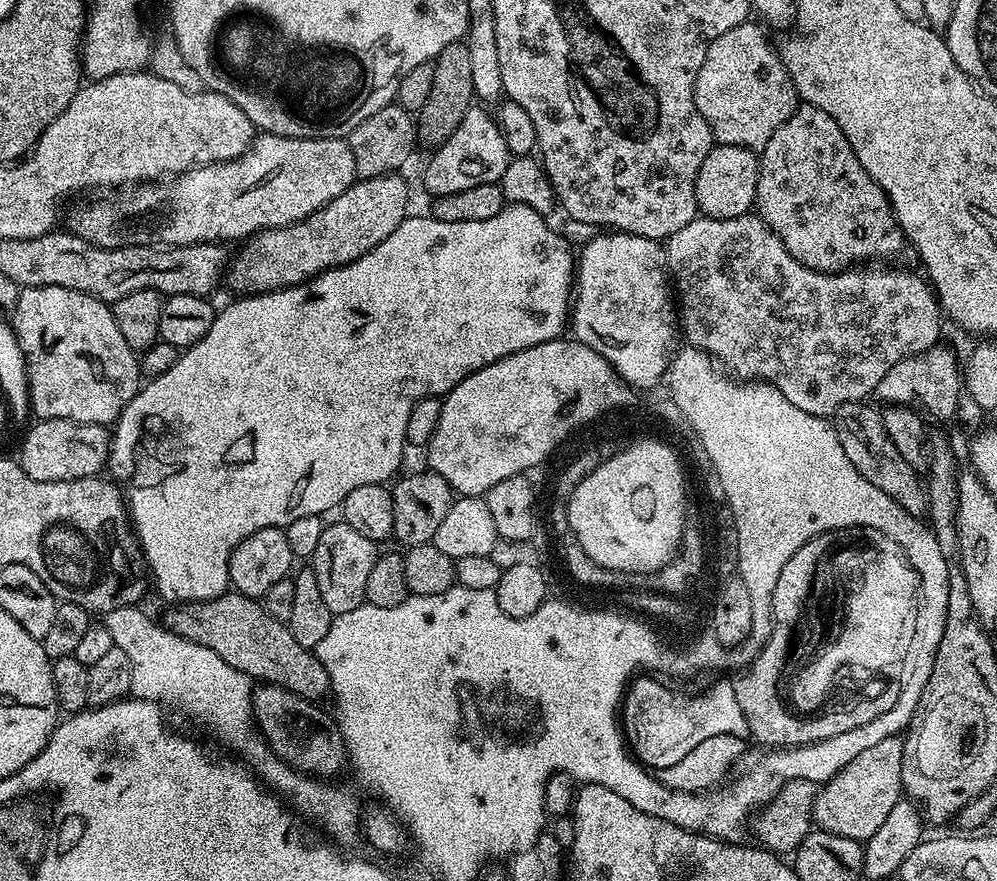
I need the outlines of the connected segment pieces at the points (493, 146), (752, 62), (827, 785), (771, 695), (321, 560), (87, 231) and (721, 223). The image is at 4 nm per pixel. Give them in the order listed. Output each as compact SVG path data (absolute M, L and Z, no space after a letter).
M487 107L468 108L462 122L458 122L458 130L454 130L454 134L450 134L450 138L446 138L446 142L431 153L432 157L424 168L424 188L429 197L458 194L462 190L470 190L470 186L495 184L502 180L510 153L506 138L502 138L500 125L484 108Z
M753 22L734 26L708 44L706 62L698 70L694 102L706 118L716 144L762 150L774 130L790 118L798 106L794 82L780 60L779 51L768 45L764 32Z
M900 736L882 738L870 750L862 750L850 766L838 770L834 778L823 781L816 793L816 801L812 807L812 819L815 827L821 832L829 832L842 838L850 838L861 842L878 831L894 804L902 798L902 750L904 742Z
M765 640L764 649L756 655L753 663L746 670L741 671L734 680L736 705L741 710L743 720L750 722L750 726L748 725L749 735L760 736L761 742L772 744L768 746L773 749L797 748L799 744L813 744L819 740L830 738L834 734L842 734L845 730L854 730L854 726L863 726L866 722L878 718L878 714L886 714L886 710L890 710L890 706L894 706L894 702L898 698L896 688L892 687L888 689L888 692L885 692L884 696L861 704L861 707L853 709L853 712L822 718L816 724L802 724L800 720L792 722L792 720L786 720L788 718L786 708L778 708L778 702L776 702L774 682L778 678L780 660L784 660L784 656L772 656L772 644Z
M343 522L325 523L322 539L310 558L310 567L314 578L318 578L318 587L326 606L333 617L346 614L358 605L365 603L366 581L370 579L370 569L374 566L378 555L377 541L366 538L366 534L358 534L354 526Z
M260 134L253 139L253 142L242 155L226 162L216 162L214 164L202 164L194 168L189 168L187 172L181 172L179 176L165 179L163 182L145 182L135 185L131 189L129 196L124 196L121 200L104 200L101 204L88 204L85 208L76 208L68 216L67 231L72 232L78 238L90 242L94 246L103 248L121 248L122 246L146 246L154 244L157 246L171 246L173 244L215 244L217 242L229 242L237 240L243 242L249 236L254 236L266 228L284 228L288 224L297 224L299 220L305 220L310 214L314 214L322 206L334 202L342 190L346 190L350 185L355 184L358 177L354 166L354 154L350 150L347 139L337 138L314 138L313 140L303 140L293 136L274 136L271 134Z
M756 214L725 220L700 216L691 220L686 226L682 226L678 234L668 239L666 251L667 269L671 283L674 285L675 299L678 301L678 324L682 329L683 339L685 336L688 339L685 341L691 347L701 348L702 351L707 352L713 361L723 365L735 379L741 382L763 382L774 385L778 390L782 390L786 402L794 402L794 406L798 406L798 410L806 410L806 414L832 418L842 406L867 401L875 393L878 382L882 382L886 370L894 366L894 362L902 362L902 358L910 358L914 354L922 354L928 348L937 347L942 336L940 333L942 309L936 299L935 291L923 275L915 276L912 272L899 272L896 268L888 268L892 266L856 266L842 272L813 272L806 265L799 264L789 254L786 246L782 246L778 234L774 234L768 223Z

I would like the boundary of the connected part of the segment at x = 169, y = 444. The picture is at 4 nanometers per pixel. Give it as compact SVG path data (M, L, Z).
M509 203L501 212L494 214L494 218L486 218L486 222L442 222L431 214L425 214L425 216L415 216L415 214L412 214L401 222L398 230L394 230L394 234L390 234L390 238L378 242L378 246L374 246L374 250L362 254L362 258L358 258L354 262L344 264L341 268L326 270L314 278L303 280L301 284L293 284L291 288L279 288L273 292L241 295L239 298L236 298L233 304L226 305L224 309L221 307L216 313L210 330L206 330L204 337L198 342L194 342L194 346L183 349L178 362L174 362L174 366L170 366L170 370L166 370L166 374L162 374L153 380L148 380L141 387L140 391L134 394L134 398L130 398L130 402L122 410L122 414L116 419L114 425L112 448L108 452L106 468L109 473L112 471L110 473L111 479L117 485L125 486L124 484L128 484L128 488L126 487L126 503L128 505L130 523L139 541L140 551L144 554L144 562L147 571L150 573L154 592L156 588L157 594L162 599L169 600L167 603L172 606L218 598L224 592L229 591L230 588L228 583L230 554L243 540L250 538L250 534L254 534L263 528L285 529L290 522L294 522L294 518L306 518L307 516L323 517L325 515L324 512L330 511L331 508L339 509L343 505L346 494L350 494L350 490L354 490L358 486L370 486L371 484L387 485L401 471L401 469L399 470L400 463L404 460L404 448L406 449L406 421L410 419L410 410L414 410L414 406L418 406L418 402L422 402L426 398L443 398L447 396L450 390L454 390L454 386L458 386L458 382L462 382L462 378L482 370L482 366L490 366L510 354L518 354L518 350L526 350L530 346L538 346L542 342L561 339L570 324L570 293L574 288L574 252L572 256L574 248L560 232L559 234L556 233L544 220L546 220L545 217L537 212L535 208L531 208L531 206L526 204L513 203Z

